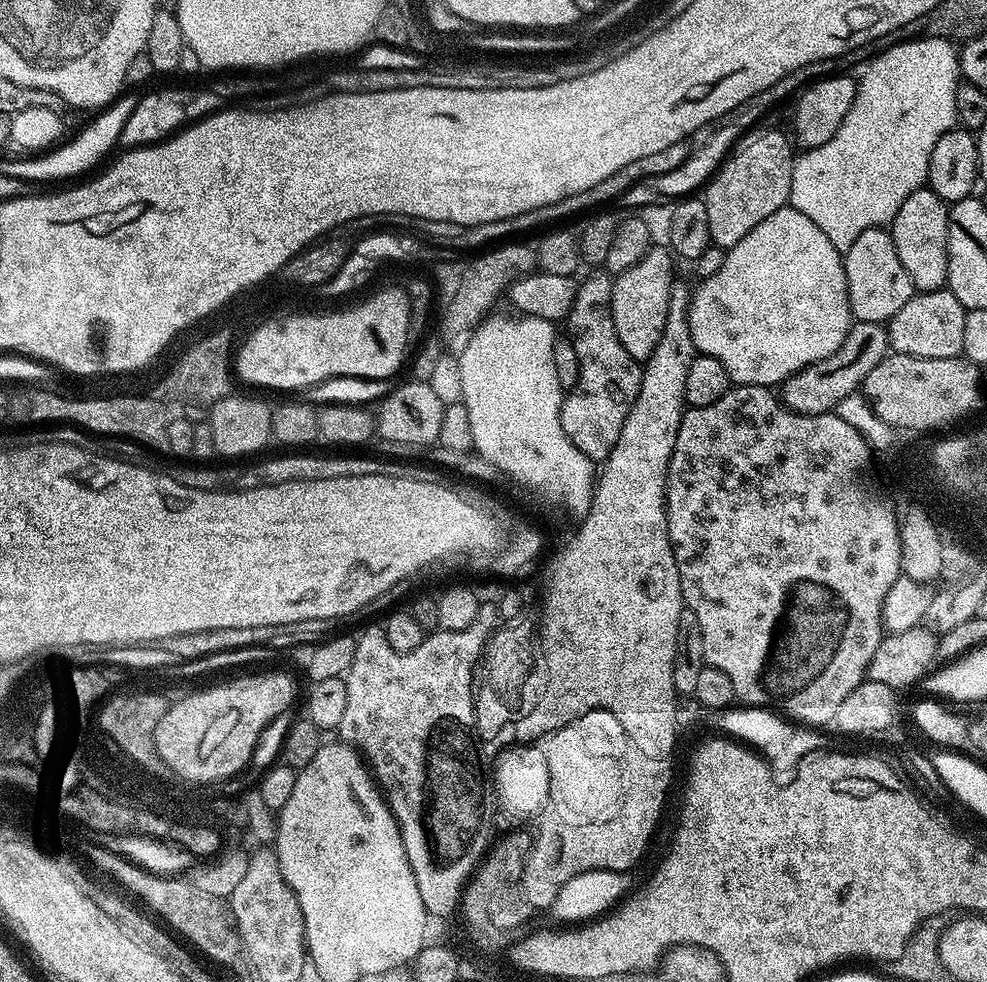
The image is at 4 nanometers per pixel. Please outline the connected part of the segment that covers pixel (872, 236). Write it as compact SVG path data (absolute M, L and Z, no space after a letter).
M887 227L864 230L854 238L854 246L842 255L853 321L887 325L888 320L894 318L894 314L898 314L914 295L910 274L906 274L898 259L898 250L894 250L891 231Z

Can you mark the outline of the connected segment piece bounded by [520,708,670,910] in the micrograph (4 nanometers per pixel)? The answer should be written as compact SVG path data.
M595 708L582 714L573 728L562 726L547 741L549 802L520 877L533 909L551 909L562 886L584 871L635 869L636 859L649 847L644 843L648 828L657 831L652 816L657 816L656 808L665 811L670 796L664 789L664 768L641 755L622 728L614 714Z

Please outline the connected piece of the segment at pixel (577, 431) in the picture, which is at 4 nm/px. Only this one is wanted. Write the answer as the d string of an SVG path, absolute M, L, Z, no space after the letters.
M581 291L568 311L567 324L569 332L567 335L571 339L575 352L578 353L580 377L575 388L561 399L558 405L558 418L562 422L562 430L566 430L566 438L570 438L570 442L574 446L578 446L578 450L582 450L582 454L586 454L593 462L603 462L614 450L618 436L622 434L622 426L638 398L642 368L637 361L630 358L630 354L626 354L626 346L622 346L622 342L618 342L618 330L614 330L612 301L607 291Z

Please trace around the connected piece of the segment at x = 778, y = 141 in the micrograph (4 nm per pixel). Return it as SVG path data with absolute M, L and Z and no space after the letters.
M776 128L749 131L728 152L726 159L708 180L702 192L706 215L710 221L710 238L713 245L725 250L732 248L758 222L766 222L770 214L788 204L792 185L794 144Z

